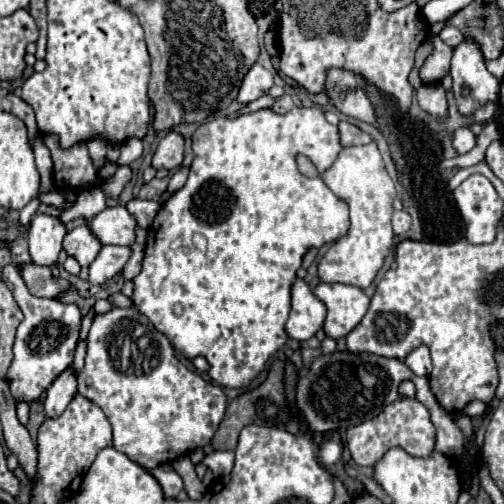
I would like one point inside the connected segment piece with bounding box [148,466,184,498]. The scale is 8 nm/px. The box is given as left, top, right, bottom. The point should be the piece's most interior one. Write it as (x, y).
(170, 482)

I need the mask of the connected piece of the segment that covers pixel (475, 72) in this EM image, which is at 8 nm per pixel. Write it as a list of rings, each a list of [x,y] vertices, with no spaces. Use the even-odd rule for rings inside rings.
[[[466,36],[454,50],[450,62],[454,98],[464,116],[472,116],[486,102],[498,102],[500,82],[486,70],[482,46]]]

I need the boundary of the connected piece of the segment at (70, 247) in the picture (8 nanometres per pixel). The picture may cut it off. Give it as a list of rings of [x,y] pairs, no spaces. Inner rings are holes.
[[[78,226],[72,228],[62,242],[62,248],[66,250],[68,256],[74,256],[78,260],[80,266],[88,266],[96,254],[100,252],[102,244],[98,242],[98,238],[90,232],[88,226]]]

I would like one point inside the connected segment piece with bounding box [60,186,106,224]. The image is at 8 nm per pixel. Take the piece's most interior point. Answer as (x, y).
(92, 202)

